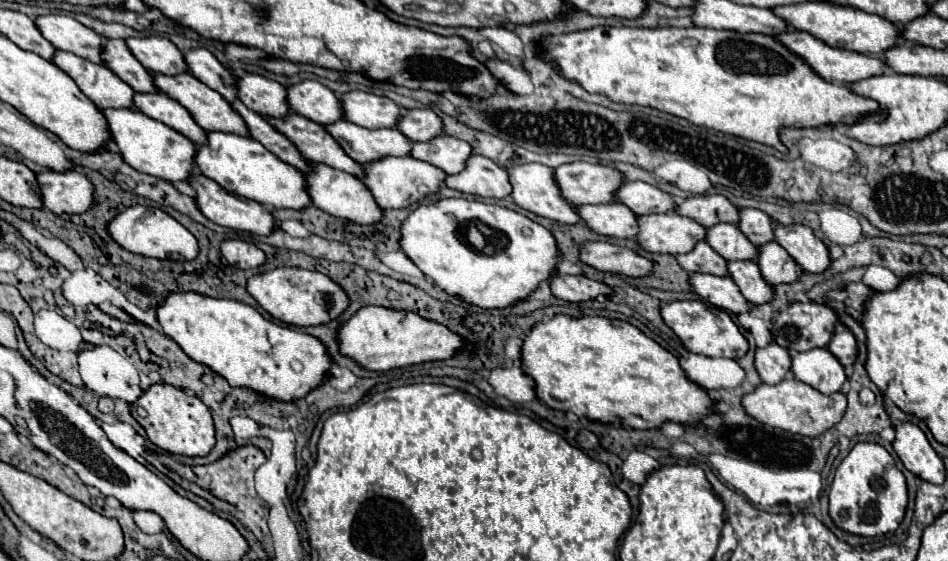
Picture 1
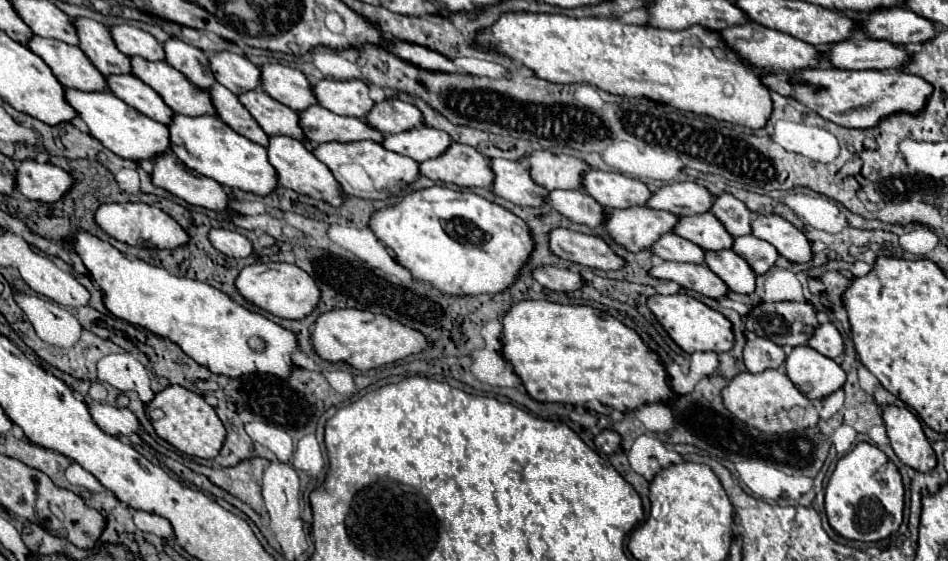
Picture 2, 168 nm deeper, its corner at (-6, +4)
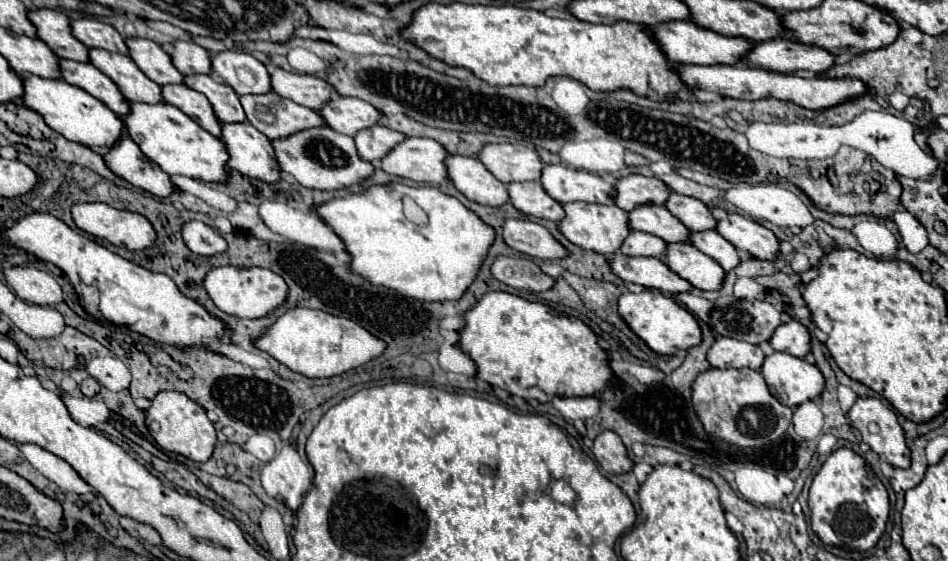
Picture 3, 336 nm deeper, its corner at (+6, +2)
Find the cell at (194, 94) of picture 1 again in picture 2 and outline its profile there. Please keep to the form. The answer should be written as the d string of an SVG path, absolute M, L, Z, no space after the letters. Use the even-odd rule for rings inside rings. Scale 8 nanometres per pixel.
M132 57L132 73L150 85L168 107L180 115L214 115L214 103L204 89L194 87L178 69L166 61L152 63L142 57Z

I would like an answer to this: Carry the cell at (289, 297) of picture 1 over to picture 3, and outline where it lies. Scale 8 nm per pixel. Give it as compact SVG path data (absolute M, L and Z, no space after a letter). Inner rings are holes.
M232 265L214 267L210 269L210 273L206 273L206 281L202 285L220 311L240 319L264 317L268 311L282 305L288 295L288 287L284 279L272 273L270 269L262 269L262 267L250 267L250 269L232 267Z

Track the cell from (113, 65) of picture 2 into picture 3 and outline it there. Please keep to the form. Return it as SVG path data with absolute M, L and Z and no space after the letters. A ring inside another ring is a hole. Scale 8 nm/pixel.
M30 9L30 23L36 27L36 37L44 41L58 57L88 61L88 47L82 45L70 31L70 19L52 9Z

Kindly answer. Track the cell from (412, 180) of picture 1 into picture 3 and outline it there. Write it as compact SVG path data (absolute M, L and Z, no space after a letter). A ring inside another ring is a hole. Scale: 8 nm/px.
M314 127L292 133L284 139L272 139L274 145L274 159L280 165L282 173L292 175L300 185L308 189L322 189L322 191L336 191L342 187L350 187L368 175L372 175L374 165L366 163L358 157L354 139L346 137L330 127Z

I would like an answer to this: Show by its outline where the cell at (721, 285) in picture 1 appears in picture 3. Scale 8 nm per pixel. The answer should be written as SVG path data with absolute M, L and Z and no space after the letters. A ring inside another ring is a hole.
M620 251L606 257L610 271L626 283L636 283L644 287L654 287L664 293L682 293L690 291L692 285L672 273L660 259L656 257L626 257Z

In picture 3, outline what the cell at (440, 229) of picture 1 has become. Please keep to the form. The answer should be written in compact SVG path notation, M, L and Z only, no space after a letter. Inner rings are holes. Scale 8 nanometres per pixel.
M402 183L372 185L360 193L316 203L314 211L342 239L350 255L348 267L352 273L366 277L370 285L382 285L398 291L402 297L420 301L460 299L474 281L494 241L492 227L458 199L444 195L436 187L410 187ZM402 195L414 197L426 211L426 225L416 225L404 217Z

